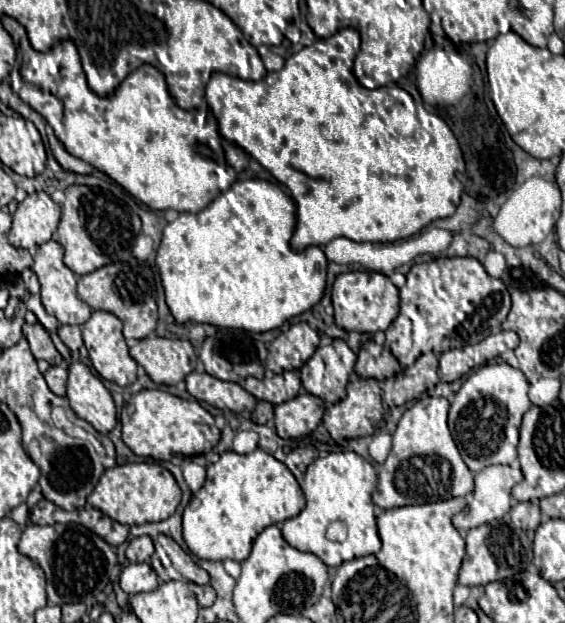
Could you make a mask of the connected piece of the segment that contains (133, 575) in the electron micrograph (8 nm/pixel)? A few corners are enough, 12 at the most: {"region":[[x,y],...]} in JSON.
{"region":[[129,564],[119,580],[123,592],[139,594],[157,588],[155,570]]}

